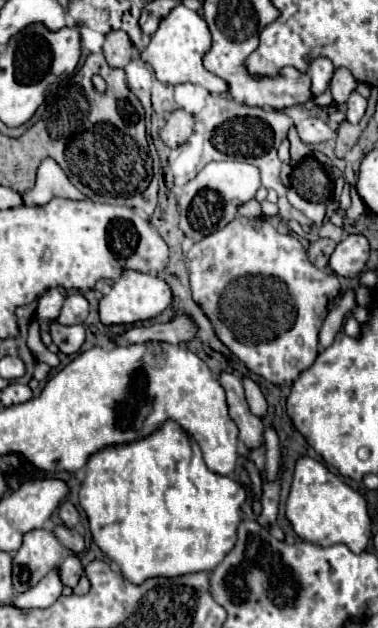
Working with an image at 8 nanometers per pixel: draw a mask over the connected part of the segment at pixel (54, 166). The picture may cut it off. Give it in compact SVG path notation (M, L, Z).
M43 158L37 168L37 182L31 190L23 194L23 202L27 206L47 204L53 198L67 200L85 200L85 194L79 192L69 180L67 174L59 168L59 164L51 158Z

